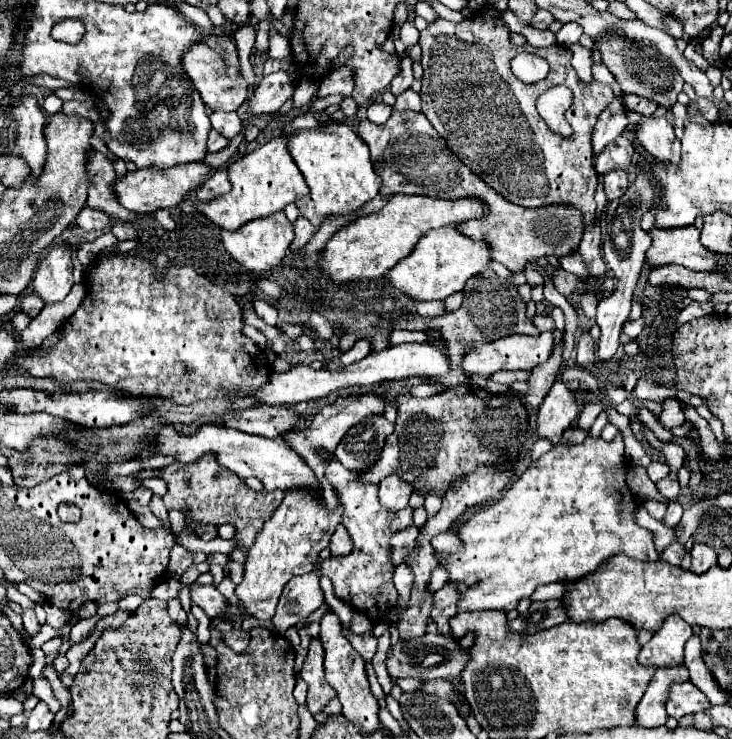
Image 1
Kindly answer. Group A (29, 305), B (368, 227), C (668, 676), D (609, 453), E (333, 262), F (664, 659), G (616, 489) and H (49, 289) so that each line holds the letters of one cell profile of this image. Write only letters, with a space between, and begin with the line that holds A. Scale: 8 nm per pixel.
A
B E
C
D G
F
H

